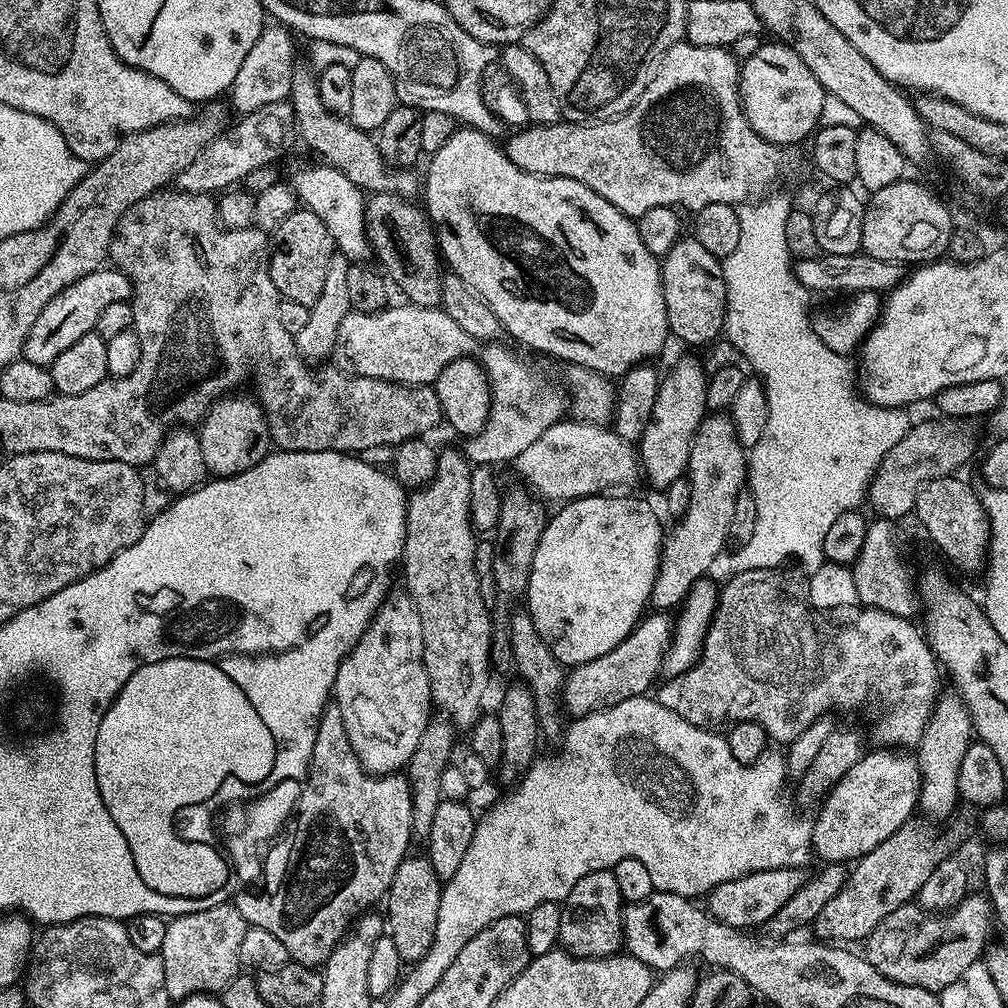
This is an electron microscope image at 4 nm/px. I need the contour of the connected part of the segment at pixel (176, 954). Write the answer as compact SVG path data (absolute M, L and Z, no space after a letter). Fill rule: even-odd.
M217 906L201 912L187 912L185 916L173 916L165 923L165 937L161 940L158 955L160 964L164 967L163 991L167 993L169 1001L179 1002L188 996L219 993L237 975L236 968L241 967L240 936L232 936L232 927L238 924L238 916L235 911L227 912L226 909L227 907Z

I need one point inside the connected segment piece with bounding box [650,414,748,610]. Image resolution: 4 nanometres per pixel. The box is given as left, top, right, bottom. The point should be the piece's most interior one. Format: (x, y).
(717, 471)

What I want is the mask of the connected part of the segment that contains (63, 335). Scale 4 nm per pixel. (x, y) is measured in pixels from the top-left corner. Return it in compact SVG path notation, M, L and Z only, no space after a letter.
M101 266L60 291L43 308L24 343L23 359L49 367L58 354L95 329L102 310L111 302L131 299L132 284L120 269Z

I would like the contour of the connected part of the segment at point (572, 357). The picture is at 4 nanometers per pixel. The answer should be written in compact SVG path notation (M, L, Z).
M460 126L446 138L441 148L431 153L428 164L428 177L424 180L424 200L422 207L434 229L434 239L443 263L452 267L451 271L459 277L461 285L474 293L493 311L501 329L509 332L520 344L545 352L556 360L568 364L580 364L605 374L623 374L629 368L651 361L670 340L668 331L668 311L664 306L664 291L660 285L661 261L642 246L640 229L629 217L614 205L606 202L598 193L582 186L582 182L561 176L534 176L515 168L503 151L495 148L493 141L475 128Z

